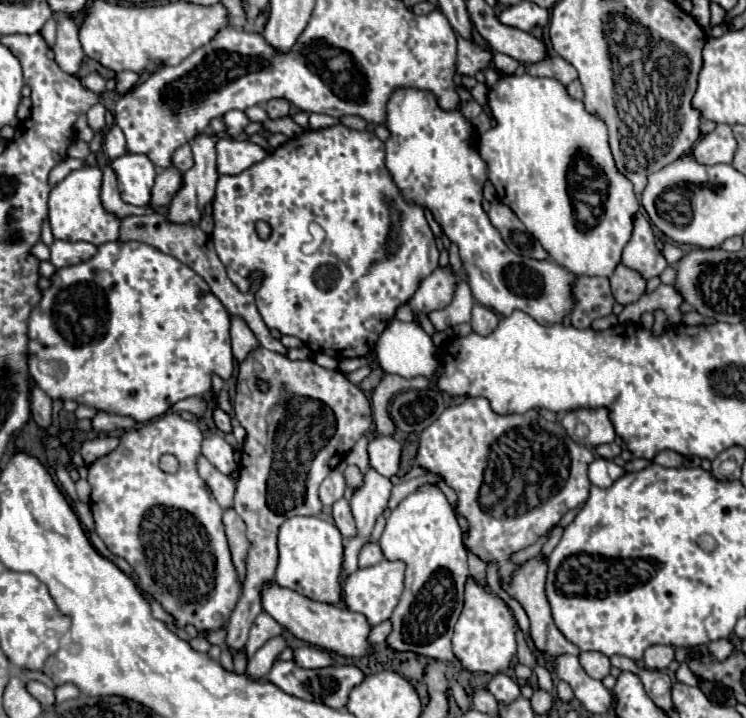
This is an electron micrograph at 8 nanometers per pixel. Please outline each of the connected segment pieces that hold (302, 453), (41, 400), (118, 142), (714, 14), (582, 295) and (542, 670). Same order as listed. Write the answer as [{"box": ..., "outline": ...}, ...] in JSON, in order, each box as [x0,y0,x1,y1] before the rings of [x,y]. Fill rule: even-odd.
[{"box":[226,348,372,650],"outline":[[[258,348],[250,352],[250,356],[240,364],[238,384],[236,384],[236,418],[246,428],[246,442],[240,458],[240,478],[236,484],[234,510],[246,524],[246,538],[250,542],[248,558],[246,558],[246,580],[240,594],[240,600],[228,620],[228,636],[226,644],[230,650],[242,650],[250,626],[254,618],[262,612],[262,588],[264,584],[274,580],[274,570],[278,564],[278,548],[276,536],[282,522],[290,516],[318,516],[322,510],[322,502],[318,498],[320,482],[344,460],[344,456],[352,450],[362,434],[366,434],[372,426],[372,410],[364,392],[346,380],[340,370],[326,370],[318,366],[314,360],[288,360],[282,354],[268,352]],[[256,382],[266,382],[268,388],[262,392]]]},{"box":[32,386,52,432],"outline":[[[38,386],[32,390],[32,418],[36,420],[36,424],[46,432],[52,424],[52,398],[40,390]]]},{"box":[102,124,126,160],"outline":[[[114,124],[106,134],[108,134],[108,136],[104,138],[104,146],[102,146],[106,158],[110,160],[110,158],[116,158],[118,154],[124,154],[124,152],[126,152],[126,138],[124,138],[124,132]]]},{"box":[705,2,726,35],"outline":[[[710,2],[710,11],[711,11],[711,20],[708,28],[705,29],[706,34],[708,35],[711,27],[719,25],[723,22],[726,16],[726,11],[714,2]]]},{"box":[570,276,614,328],"outline":[[[576,276],[574,298],[576,308],[570,314],[574,328],[590,328],[592,320],[608,316],[614,306],[614,296],[610,292],[608,278]]]},{"box":[533,664,554,693],"outline":[[[537,664],[533,670],[537,674],[539,687],[551,693],[554,688],[554,684],[552,675],[548,669],[544,665]]]}]

